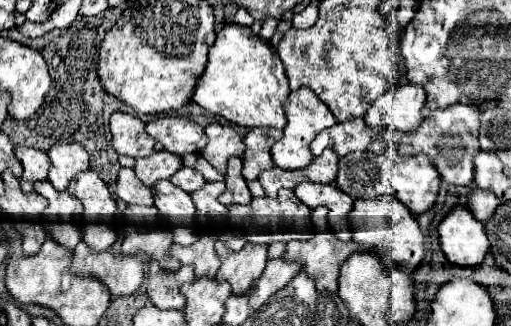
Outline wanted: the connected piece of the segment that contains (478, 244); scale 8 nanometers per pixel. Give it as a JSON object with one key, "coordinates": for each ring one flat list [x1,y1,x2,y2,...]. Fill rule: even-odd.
{"coordinates":[[456,204,438,226,440,246,450,264,480,264,490,248,484,224,474,218,466,204]]}

